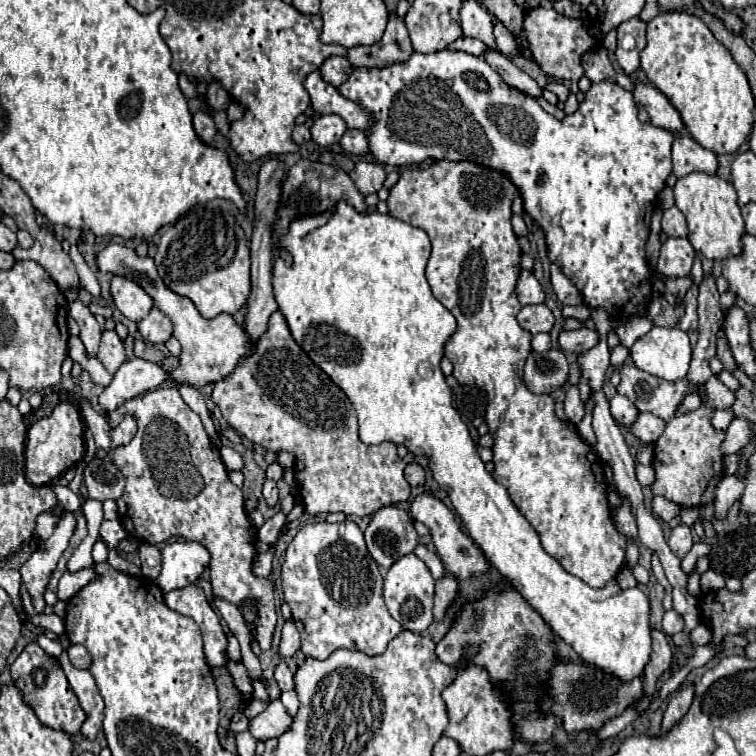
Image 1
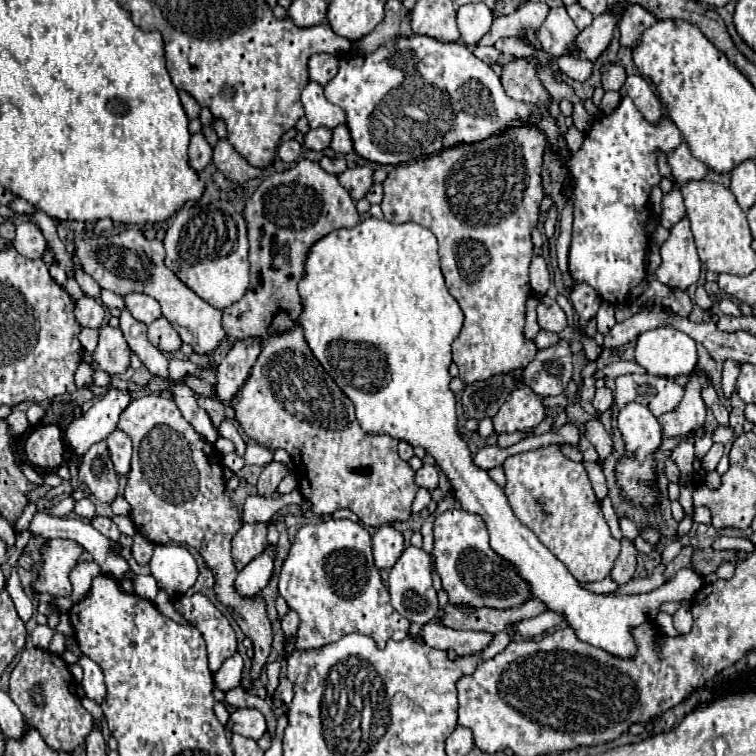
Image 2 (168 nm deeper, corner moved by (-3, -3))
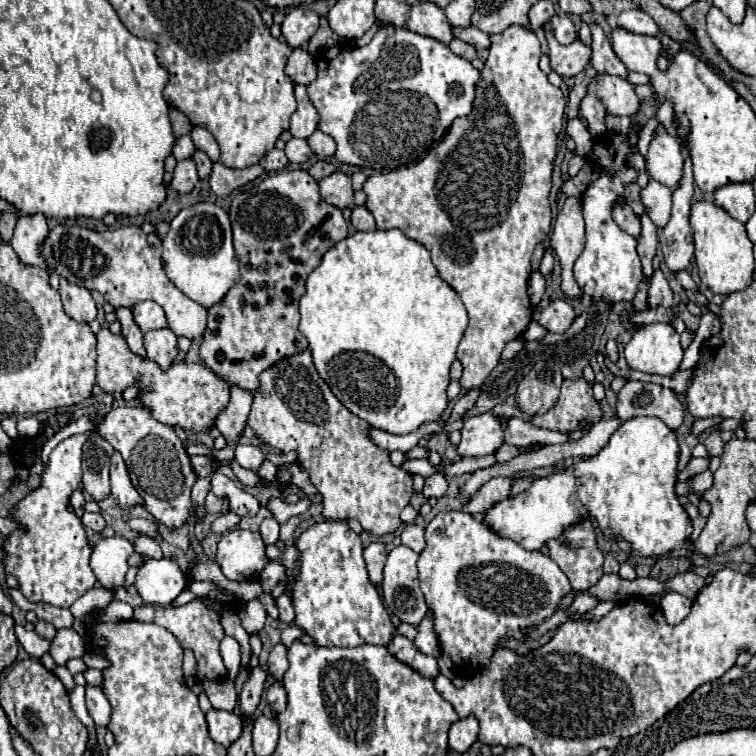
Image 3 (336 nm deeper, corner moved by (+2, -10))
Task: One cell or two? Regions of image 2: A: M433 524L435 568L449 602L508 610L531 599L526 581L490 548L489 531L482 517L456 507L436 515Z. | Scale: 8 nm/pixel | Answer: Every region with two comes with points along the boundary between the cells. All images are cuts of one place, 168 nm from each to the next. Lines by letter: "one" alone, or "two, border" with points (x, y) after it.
A: one

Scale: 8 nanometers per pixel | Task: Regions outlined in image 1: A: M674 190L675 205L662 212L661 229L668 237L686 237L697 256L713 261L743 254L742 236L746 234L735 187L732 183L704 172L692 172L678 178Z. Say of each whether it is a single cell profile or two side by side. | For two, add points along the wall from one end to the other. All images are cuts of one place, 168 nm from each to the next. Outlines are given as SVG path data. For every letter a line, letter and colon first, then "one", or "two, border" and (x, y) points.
A: two, border (674, 206), (683, 214), (687, 227), (686, 236)

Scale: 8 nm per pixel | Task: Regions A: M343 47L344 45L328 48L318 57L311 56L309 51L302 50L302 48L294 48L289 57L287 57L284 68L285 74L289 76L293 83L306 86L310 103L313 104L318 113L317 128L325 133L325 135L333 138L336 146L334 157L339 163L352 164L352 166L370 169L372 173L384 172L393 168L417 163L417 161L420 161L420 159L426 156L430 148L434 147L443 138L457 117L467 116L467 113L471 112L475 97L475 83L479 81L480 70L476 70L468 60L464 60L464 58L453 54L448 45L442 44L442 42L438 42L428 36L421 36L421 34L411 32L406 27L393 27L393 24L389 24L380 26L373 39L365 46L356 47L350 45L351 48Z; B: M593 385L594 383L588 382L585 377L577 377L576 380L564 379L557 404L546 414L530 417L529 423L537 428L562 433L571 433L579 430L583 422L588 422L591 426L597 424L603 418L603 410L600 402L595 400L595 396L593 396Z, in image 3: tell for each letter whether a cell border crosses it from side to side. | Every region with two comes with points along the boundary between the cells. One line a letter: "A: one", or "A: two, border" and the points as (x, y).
A: two, border (316, 57), (316, 76), (306, 87)
B: one

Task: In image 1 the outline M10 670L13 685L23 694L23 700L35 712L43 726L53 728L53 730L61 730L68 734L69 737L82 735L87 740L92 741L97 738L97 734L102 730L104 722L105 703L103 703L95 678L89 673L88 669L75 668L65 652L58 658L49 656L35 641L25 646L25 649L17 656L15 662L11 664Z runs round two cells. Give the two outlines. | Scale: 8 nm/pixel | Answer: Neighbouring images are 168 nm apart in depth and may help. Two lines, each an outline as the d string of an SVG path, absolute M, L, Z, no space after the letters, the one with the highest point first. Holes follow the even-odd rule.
M31 642L17 656L10 668L11 680L14 686L23 694L23 700L35 712L43 726L61 730L69 737L80 735L80 730L86 715L79 705L57 657L49 656L39 647L37 642Z
M65 652L58 657L58 661L67 677L69 686L71 686L75 696L77 696L79 705L83 708L86 715L80 735L87 738L87 740L93 741L97 738L100 730L102 730L105 709L105 703L103 703L95 678L89 673L88 669L75 668Z

